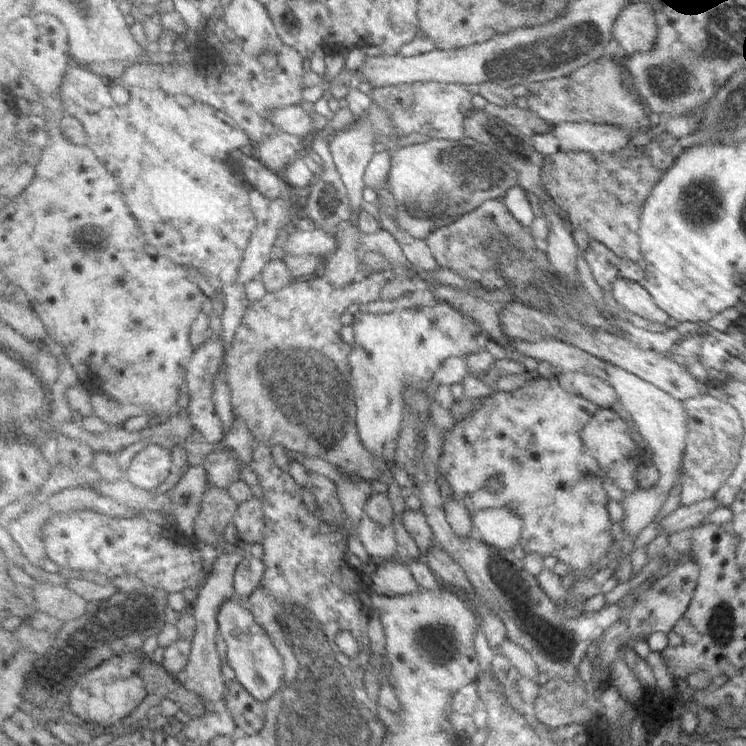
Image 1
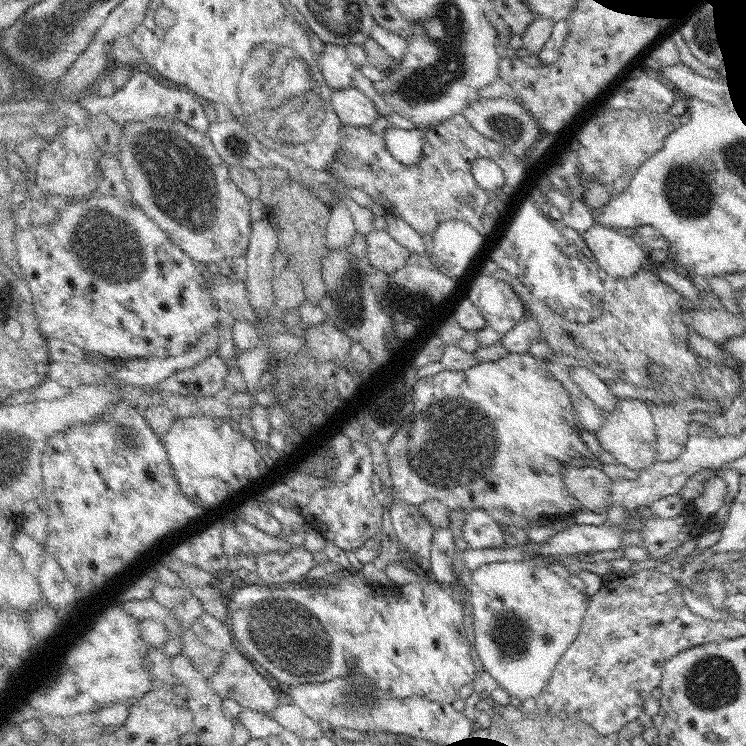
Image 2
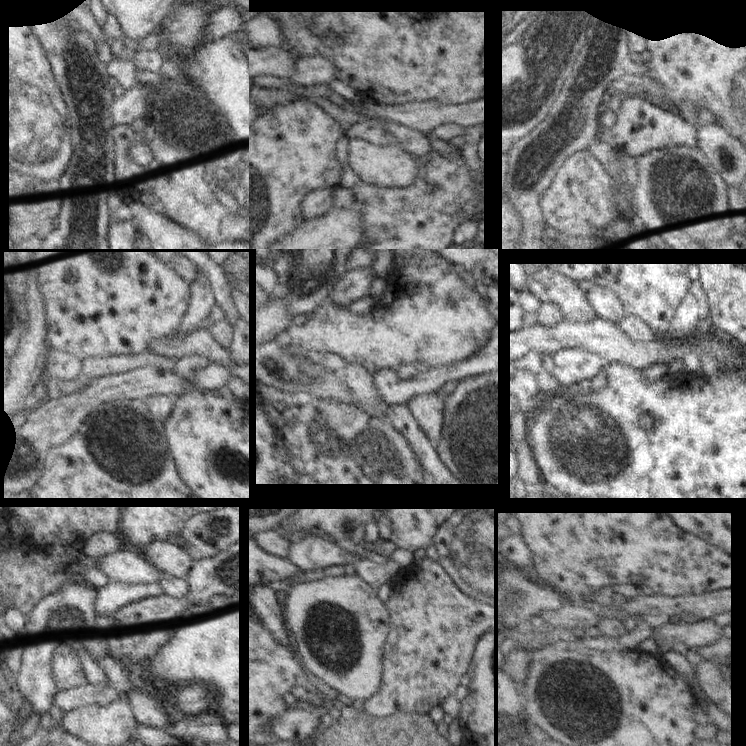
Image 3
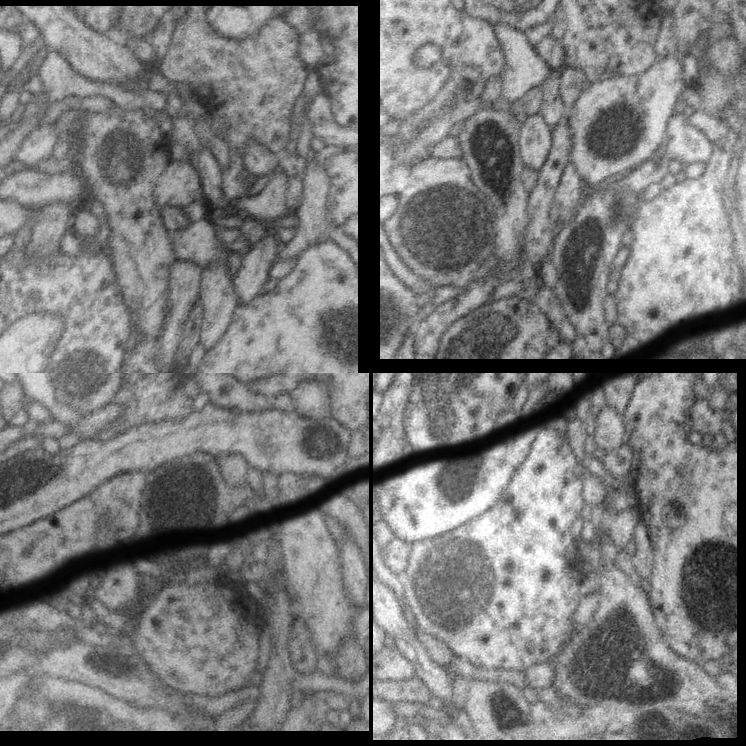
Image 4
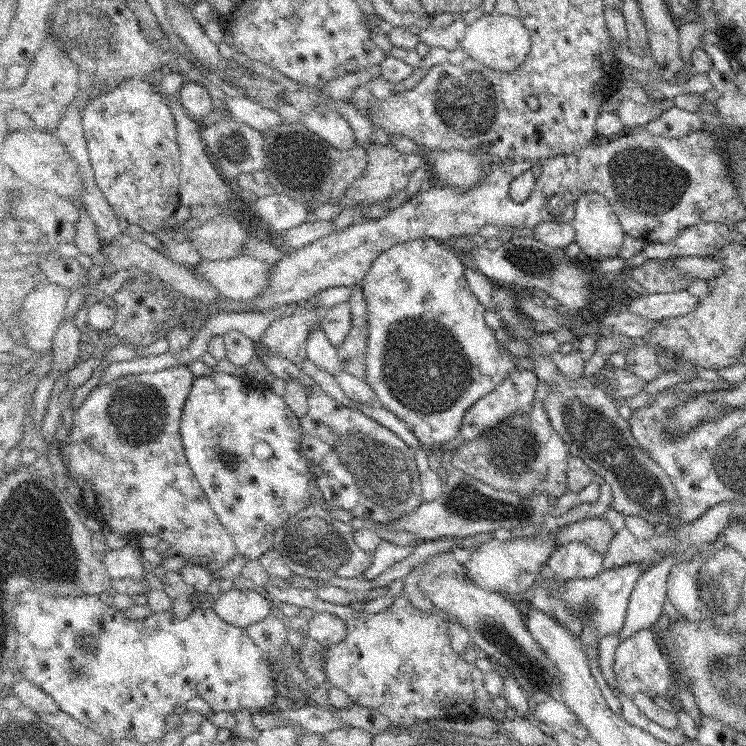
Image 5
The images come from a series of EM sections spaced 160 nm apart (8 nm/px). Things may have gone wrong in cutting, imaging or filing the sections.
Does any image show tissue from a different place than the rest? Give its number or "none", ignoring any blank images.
none

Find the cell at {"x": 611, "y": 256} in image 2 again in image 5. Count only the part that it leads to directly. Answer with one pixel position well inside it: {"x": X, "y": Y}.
{"x": 600, "y": 234}

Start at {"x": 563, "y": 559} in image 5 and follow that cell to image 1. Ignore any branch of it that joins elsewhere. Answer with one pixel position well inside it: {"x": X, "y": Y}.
{"x": 497, "y": 527}

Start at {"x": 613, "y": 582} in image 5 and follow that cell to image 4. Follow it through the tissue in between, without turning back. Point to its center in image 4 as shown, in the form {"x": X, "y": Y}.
{"x": 524, "y": 69}

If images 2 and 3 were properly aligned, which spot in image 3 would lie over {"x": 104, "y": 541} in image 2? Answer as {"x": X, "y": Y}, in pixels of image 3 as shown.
{"x": 574, "y": 561}

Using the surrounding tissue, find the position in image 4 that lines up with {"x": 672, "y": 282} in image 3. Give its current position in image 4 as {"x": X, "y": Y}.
{"x": 529, "y": 315}

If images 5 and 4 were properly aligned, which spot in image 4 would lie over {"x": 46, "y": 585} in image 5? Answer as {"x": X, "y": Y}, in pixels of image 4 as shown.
{"x": 643, "y": 635}

